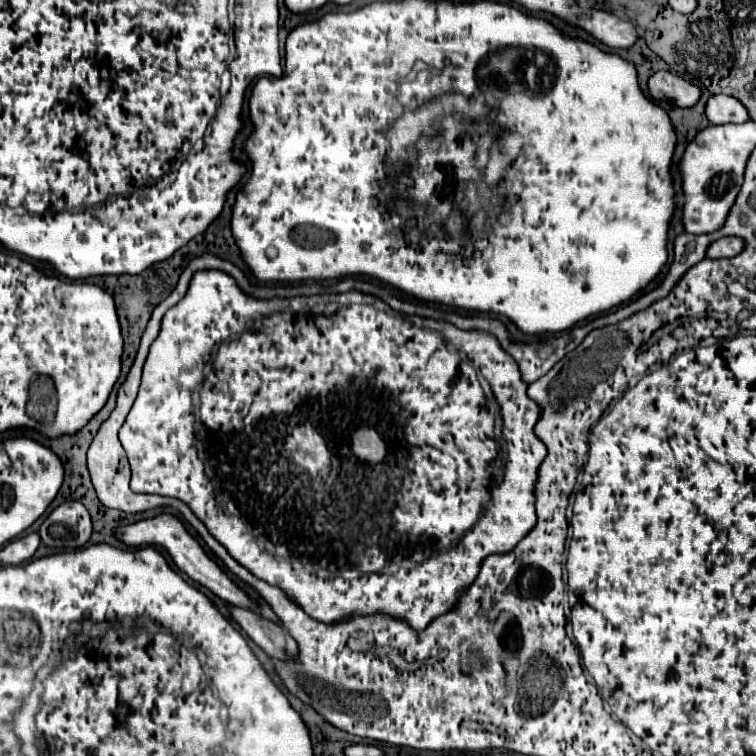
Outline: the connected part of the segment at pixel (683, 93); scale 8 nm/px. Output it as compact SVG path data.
M656 71L648 77L648 91L652 101L670 101L676 107L692 107L700 99L700 89L668 71Z

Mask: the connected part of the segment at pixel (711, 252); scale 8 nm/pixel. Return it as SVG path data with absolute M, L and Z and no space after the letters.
M722 237L718 241L714 241L714 245L710 245L710 249L706 249L706 259L722 259L722 257L734 257L742 251L742 239L738 237Z

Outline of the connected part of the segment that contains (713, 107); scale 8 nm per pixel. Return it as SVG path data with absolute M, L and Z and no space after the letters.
M712 95L706 101L706 119L710 121L710 125L744 123L744 121L748 121L748 111L734 97Z

